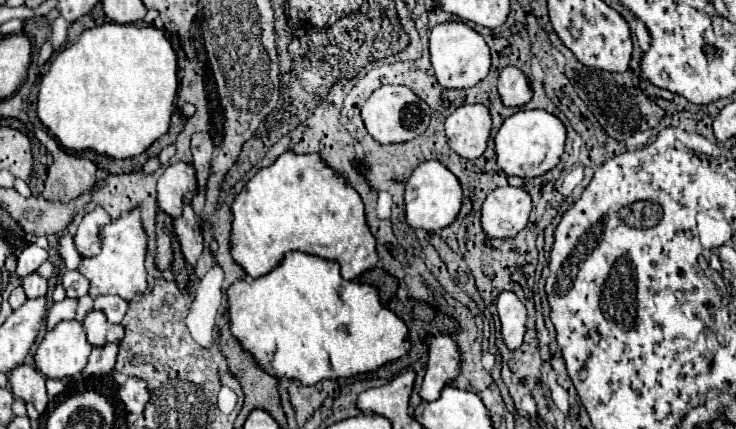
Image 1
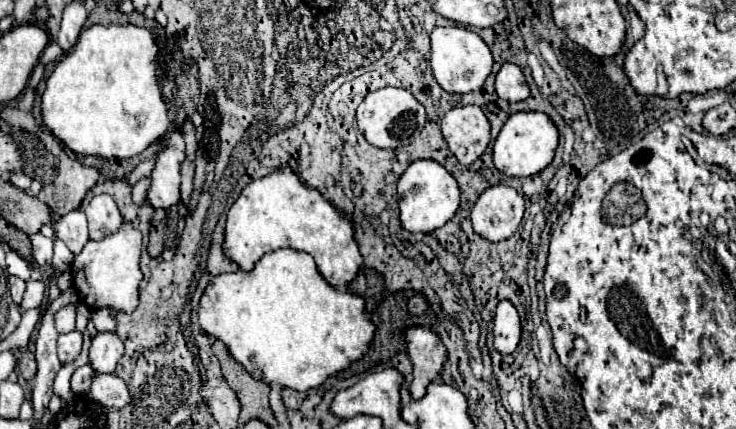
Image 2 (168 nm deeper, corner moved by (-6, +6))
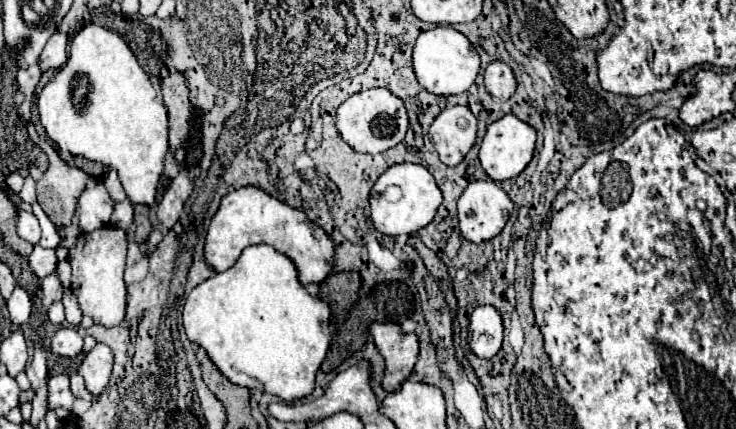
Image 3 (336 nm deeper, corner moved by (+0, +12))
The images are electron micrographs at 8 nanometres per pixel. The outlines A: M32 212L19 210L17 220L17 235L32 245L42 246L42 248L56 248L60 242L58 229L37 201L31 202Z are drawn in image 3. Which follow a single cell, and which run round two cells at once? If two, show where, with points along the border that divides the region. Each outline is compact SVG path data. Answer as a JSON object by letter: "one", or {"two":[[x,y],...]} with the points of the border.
{"A":{"two":[[32,211],[40,227],[38,244]]}}

